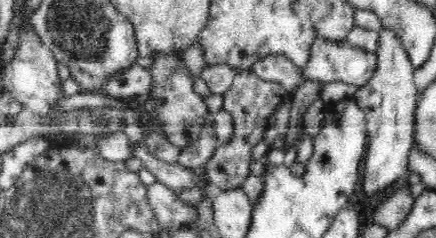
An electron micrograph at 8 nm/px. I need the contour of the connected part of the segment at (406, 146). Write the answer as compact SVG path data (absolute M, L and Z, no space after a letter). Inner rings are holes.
M380 30L376 56L377 67L373 78L354 93L357 105L364 111L368 133L361 179L366 196L383 190L409 173L408 159L415 142L415 111L420 99L420 92L414 85L416 67L395 30Z

